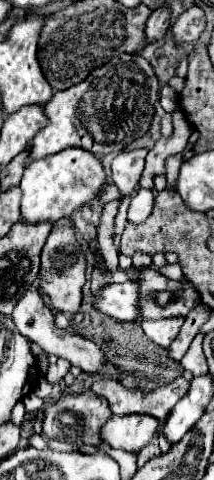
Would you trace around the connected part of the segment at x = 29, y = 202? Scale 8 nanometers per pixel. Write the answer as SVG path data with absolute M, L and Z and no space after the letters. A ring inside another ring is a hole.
M67 148L49 158L39 158L29 162L21 180L21 218L25 222L45 222L45 220L59 220L61 216L69 216L71 212L79 210L81 206L95 200L101 190L105 188L105 168L101 160L83 148Z

